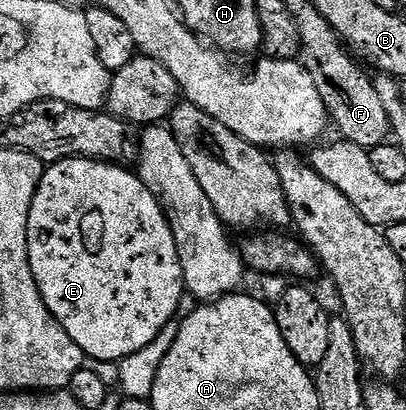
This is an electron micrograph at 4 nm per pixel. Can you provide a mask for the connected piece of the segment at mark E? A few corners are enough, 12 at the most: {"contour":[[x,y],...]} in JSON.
{"contour":[[67,157],[27,219],[86,358],[158,340],[185,276],[136,172]]}

